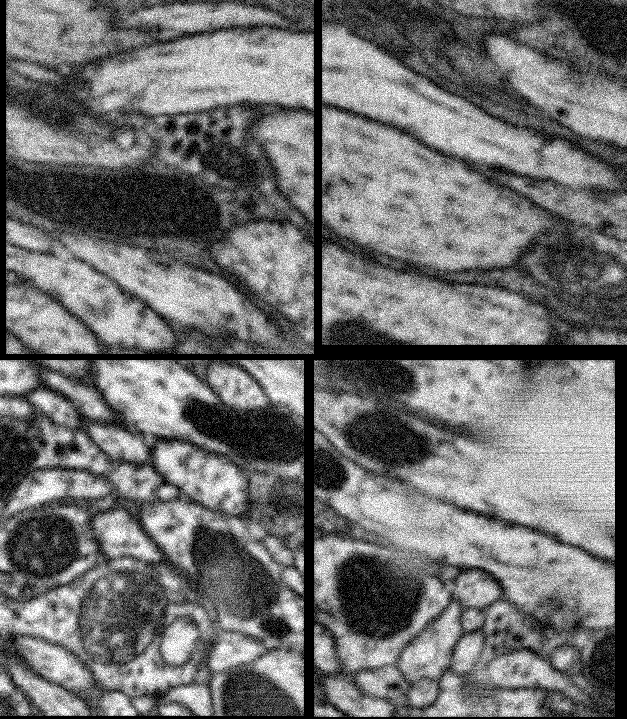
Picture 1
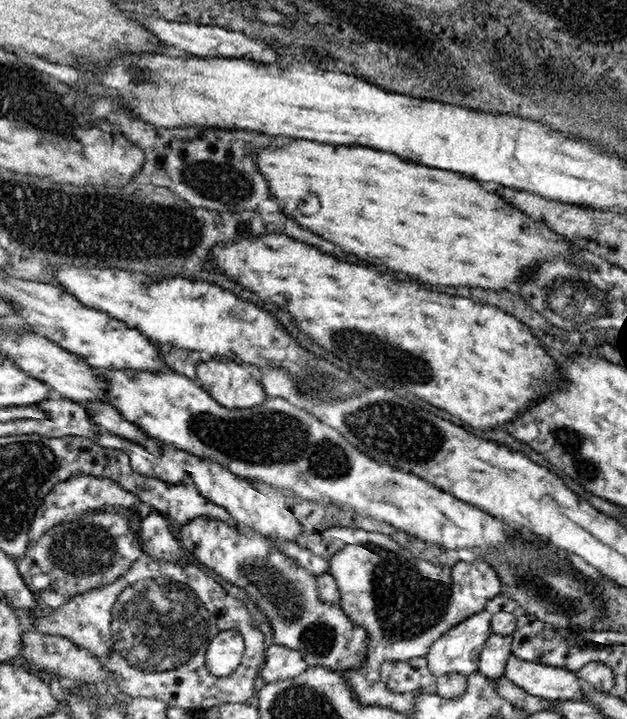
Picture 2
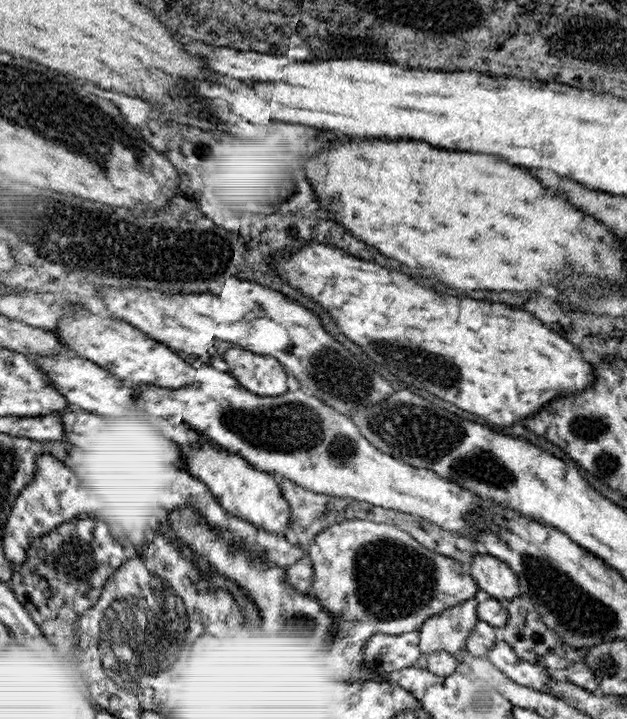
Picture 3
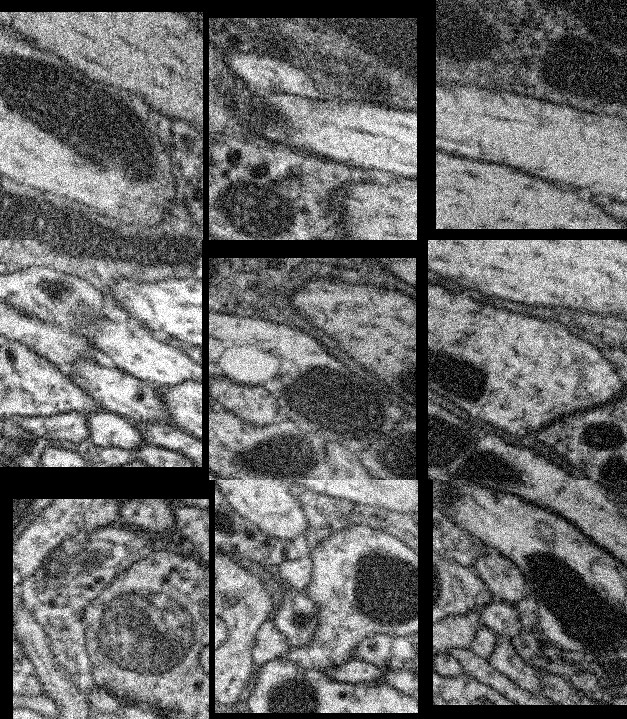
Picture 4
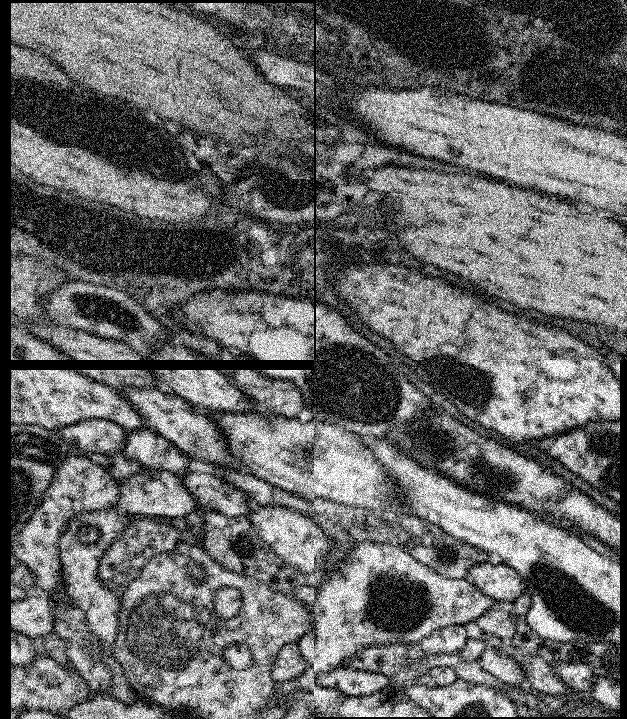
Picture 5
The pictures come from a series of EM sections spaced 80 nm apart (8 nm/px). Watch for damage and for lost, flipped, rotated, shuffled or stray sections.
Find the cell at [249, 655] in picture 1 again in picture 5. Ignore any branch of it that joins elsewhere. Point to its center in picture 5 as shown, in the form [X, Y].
[289, 664]

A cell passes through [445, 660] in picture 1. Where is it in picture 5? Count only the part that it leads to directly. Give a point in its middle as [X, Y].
[450, 639]

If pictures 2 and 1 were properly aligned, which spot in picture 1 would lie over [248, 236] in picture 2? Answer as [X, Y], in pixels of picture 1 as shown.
[266, 227]

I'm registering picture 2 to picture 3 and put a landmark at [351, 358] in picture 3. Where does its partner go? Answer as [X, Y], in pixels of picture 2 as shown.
[331, 357]

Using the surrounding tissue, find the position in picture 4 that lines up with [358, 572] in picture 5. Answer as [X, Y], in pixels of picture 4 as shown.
[352, 561]

